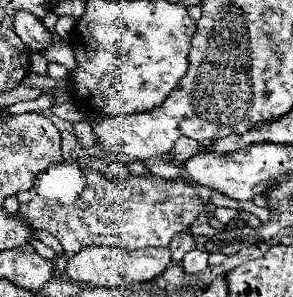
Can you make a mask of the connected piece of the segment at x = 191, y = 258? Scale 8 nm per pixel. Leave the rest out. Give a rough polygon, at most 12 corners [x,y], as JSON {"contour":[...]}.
{"contour":[[193,249],[181,265],[185,273],[201,273],[207,267],[207,251]]}

